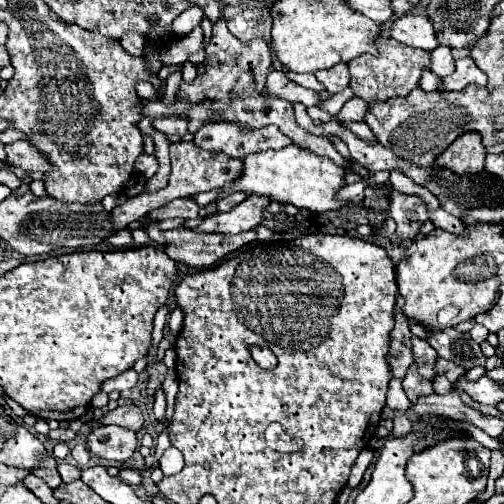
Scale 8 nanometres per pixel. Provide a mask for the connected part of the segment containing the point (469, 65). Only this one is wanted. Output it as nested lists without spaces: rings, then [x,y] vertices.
[[[460,58],[456,60],[456,70],[442,80],[442,90],[464,90],[470,84],[486,86],[488,78],[472,58]]]

